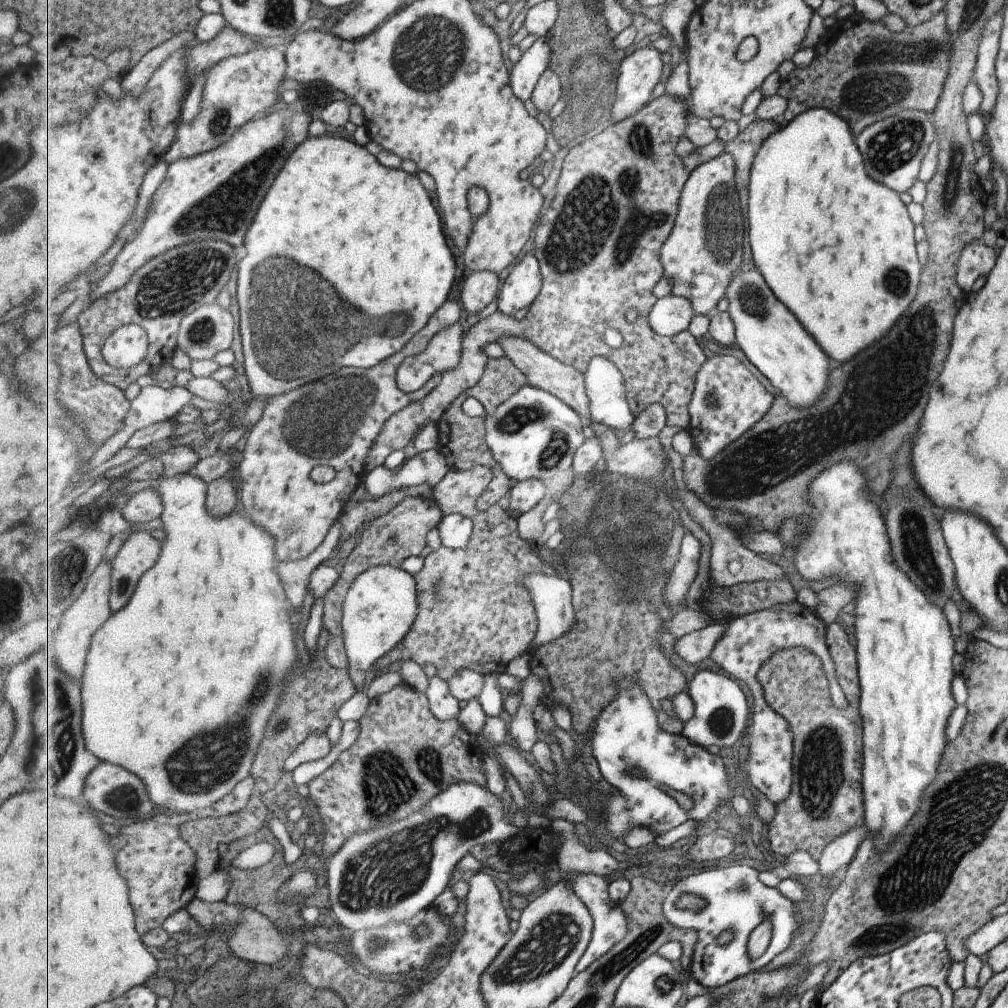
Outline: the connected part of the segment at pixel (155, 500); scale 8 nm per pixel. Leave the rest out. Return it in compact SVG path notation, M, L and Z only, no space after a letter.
M155 490L139 491L133 494L121 513L131 523L145 524L155 518L161 518L161 514L163 514L161 496Z

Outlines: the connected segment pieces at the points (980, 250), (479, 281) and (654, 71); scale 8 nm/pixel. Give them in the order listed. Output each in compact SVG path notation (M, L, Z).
M980 239L965 242L959 252L956 283L968 295L973 282L979 276L987 276L987 272L993 268L996 255L994 248L983 245Z
M473 271L465 280L460 291L464 308L470 313L486 314L495 306L501 286L501 278L491 271Z
M651 44L637 46L625 62L622 62L618 77L617 98L612 101L611 119L613 123L623 121L639 113L649 102L655 86L663 76L661 53Z

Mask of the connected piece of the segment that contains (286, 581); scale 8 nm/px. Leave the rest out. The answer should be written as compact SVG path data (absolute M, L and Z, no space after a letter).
M338 520L329 531L328 537L321 543L319 549L314 550L307 558L300 561L280 562L281 564L281 582L288 596L289 604L301 609L307 589L310 588L310 578L312 572L317 569L327 558L329 558L335 547L339 546L342 533L342 522Z

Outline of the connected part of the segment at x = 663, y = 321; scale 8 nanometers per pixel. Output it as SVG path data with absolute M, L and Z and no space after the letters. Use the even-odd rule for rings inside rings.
M671 294L658 299L652 308L650 322L658 335L675 337L688 330L695 315L695 307L688 298Z

